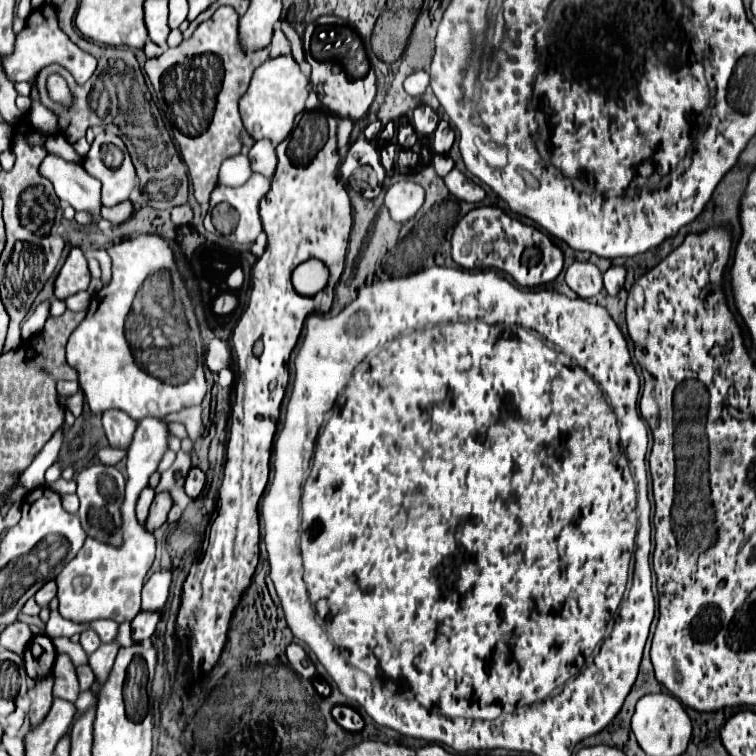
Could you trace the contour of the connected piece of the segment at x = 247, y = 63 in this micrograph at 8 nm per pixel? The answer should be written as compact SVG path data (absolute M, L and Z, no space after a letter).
M221 6L207 22L199 24L199 28L191 34L191 38L183 40L179 46L165 50L159 58L145 62L145 74L149 76L155 88L155 102L163 114L163 120L171 132L171 138L177 144L177 150L187 164L187 174L195 192L197 202L203 210L209 208L209 196L217 186L219 166L225 158L241 152L241 132L243 120L239 116L239 98L245 94L251 74L257 66L261 66L269 58L269 50L263 48L259 52L243 52L239 44L239 14L231 6Z

